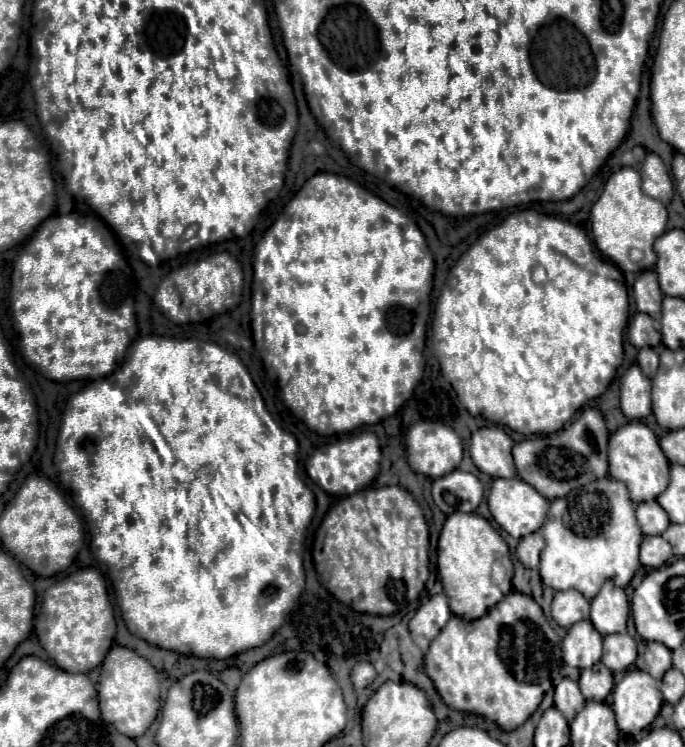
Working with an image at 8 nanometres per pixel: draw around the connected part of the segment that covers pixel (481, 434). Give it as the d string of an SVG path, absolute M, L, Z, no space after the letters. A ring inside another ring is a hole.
M500 426L478 428L470 436L470 456L480 472L492 478L512 478L516 476L512 450L514 442Z

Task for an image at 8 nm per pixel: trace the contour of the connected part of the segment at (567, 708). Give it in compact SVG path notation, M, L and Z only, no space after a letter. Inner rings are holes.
M562 678L560 684L556 686L556 694L554 694L554 706L566 716L566 720L570 722L584 706L584 696L578 688L576 682L572 682L570 678Z

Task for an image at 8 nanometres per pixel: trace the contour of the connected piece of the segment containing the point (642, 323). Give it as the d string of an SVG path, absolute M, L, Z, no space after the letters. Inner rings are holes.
M638 312L628 326L628 340L636 348L644 348L644 346L658 348L660 346L660 332L656 328L656 322L650 316Z

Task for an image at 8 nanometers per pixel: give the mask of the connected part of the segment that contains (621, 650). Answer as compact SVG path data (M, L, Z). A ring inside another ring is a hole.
M614 634L604 638L604 654L602 664L606 664L612 672L626 670L636 660L636 642L628 634Z

